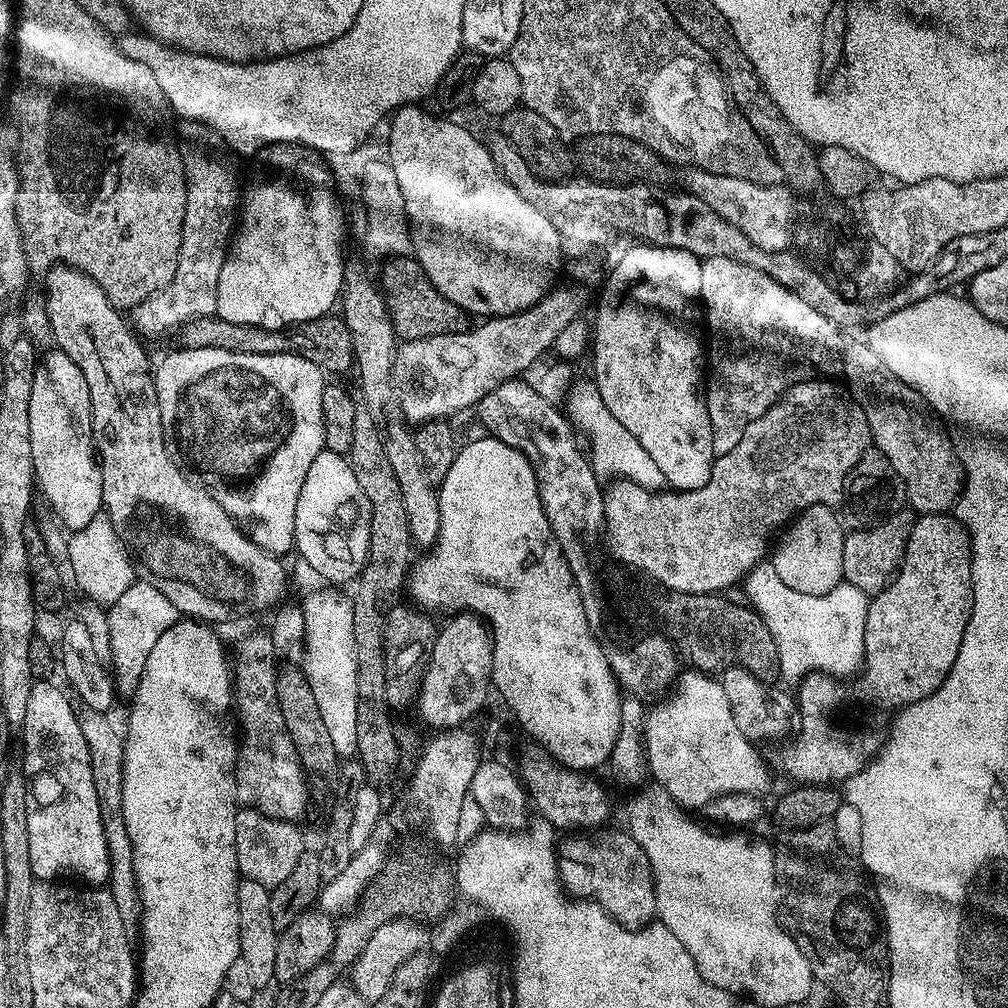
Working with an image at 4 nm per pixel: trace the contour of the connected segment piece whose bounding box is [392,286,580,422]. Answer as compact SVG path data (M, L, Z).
M553 286L525 312L485 319L481 328L467 332L403 341L392 360L392 385L405 421L442 420L452 418L455 412L475 409L482 397L499 384L517 379L548 347L551 349L579 312L578 305L568 304L567 290Z

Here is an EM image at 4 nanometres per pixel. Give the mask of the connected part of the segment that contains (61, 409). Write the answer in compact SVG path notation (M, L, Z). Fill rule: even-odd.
M67 351L43 353L36 377L30 390L30 454L34 458L34 470L39 491L48 499L48 505L65 529L85 528L92 519L101 515L102 474L98 449L92 431L92 399L86 386L86 378Z

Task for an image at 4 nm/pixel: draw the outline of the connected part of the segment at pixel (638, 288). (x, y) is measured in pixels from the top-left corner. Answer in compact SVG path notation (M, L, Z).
M640 242L637 245L637 248L630 249L613 266L612 273L609 276L607 273L606 279L599 289L601 292L600 305L596 308L596 333L592 336L592 368L596 371L594 383L598 394L602 394L602 402L606 402L606 410L610 410L610 414L614 414L614 418L618 418L618 422L622 422L622 426L626 426L626 430L630 430L630 434L634 434L634 438L638 438L638 442L642 442L642 450L646 450L646 454L650 454L650 458L654 458L654 466L658 466L661 477L666 481L666 484L668 480L667 487L677 492L698 490L702 486L706 486L706 482L710 482L712 477L714 438L710 426L710 414L702 391L706 384L706 348L702 343L701 329L700 332L696 329L695 318L684 315L691 310L692 303L697 303L700 300L700 291L702 290L701 257L690 254L684 248L675 246L658 248L647 242Z

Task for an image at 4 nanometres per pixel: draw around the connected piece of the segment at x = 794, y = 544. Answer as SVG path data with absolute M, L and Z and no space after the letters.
M821 504L805 508L783 529L782 535L775 541L774 551L770 556L771 566L778 578L782 578L786 586L790 586L790 590L815 596L826 594L844 580L842 546L845 535L846 529L833 509Z

